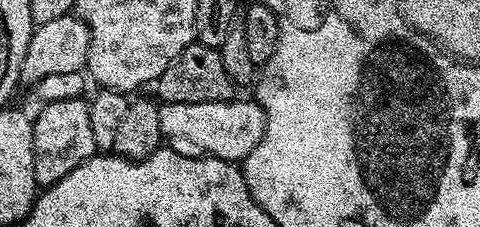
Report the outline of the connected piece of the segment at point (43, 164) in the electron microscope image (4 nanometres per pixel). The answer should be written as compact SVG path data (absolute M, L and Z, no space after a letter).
M59 99L59 103L47 103L38 108L36 117L32 118L35 135L35 179L38 186L48 187L59 183L63 175L71 175L75 167L79 167L87 159L98 152L95 138L91 132L89 101L75 99Z

